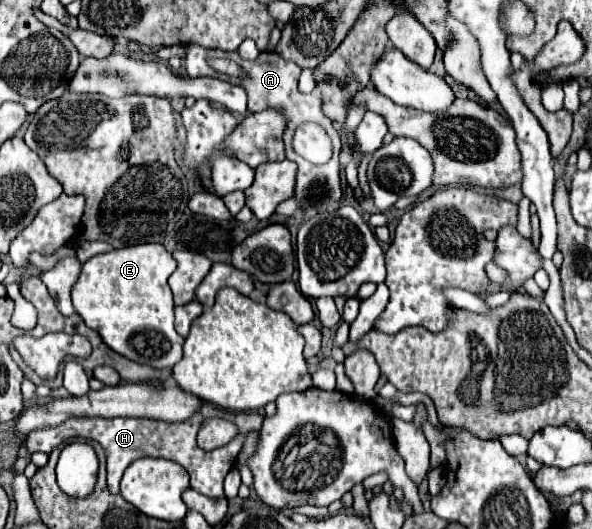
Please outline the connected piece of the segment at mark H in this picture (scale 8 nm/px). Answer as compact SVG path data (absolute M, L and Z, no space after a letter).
M206 404L194 418L190 418L186 422L162 422L162 420L152 420L152 418L78 418L78 420L64 422L58 428L30 432L26 436L24 446L30 454L32 452L50 454L54 448L58 448L60 444L64 444L70 438L86 438L86 440L100 442L100 446L104 448L104 454L106 454L110 494L120 492L118 484L130 462L134 462L142 456L168 458L168 460L182 464L184 470L190 474L190 488L194 488L196 492L200 492L204 496L220 498L220 496L224 496L222 482L224 482L226 474L236 466L236 458L242 448L242 436L234 438L230 444L226 444L222 448L216 448L210 452L200 450L196 444L196 434L200 430L202 422L208 418L224 418L230 422L262 422L264 420L264 416L258 412L228 412L228 410L212 408L212 404Z

